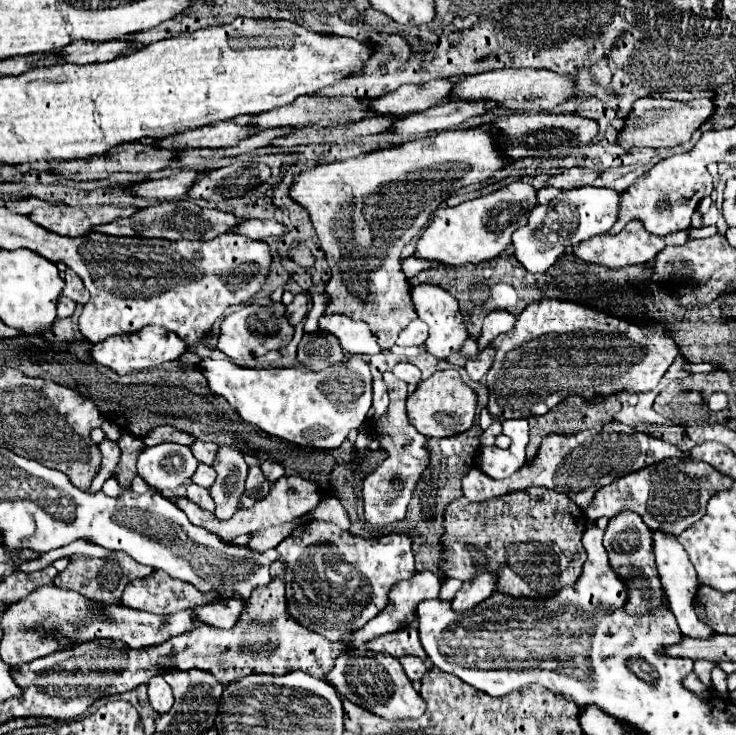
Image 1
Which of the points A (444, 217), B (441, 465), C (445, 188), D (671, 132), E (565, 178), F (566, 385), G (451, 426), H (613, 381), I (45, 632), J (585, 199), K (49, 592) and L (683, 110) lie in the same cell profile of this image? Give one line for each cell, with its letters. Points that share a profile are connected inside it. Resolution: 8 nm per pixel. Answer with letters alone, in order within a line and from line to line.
A
B
C
D L
E
F H
G
I K
J

